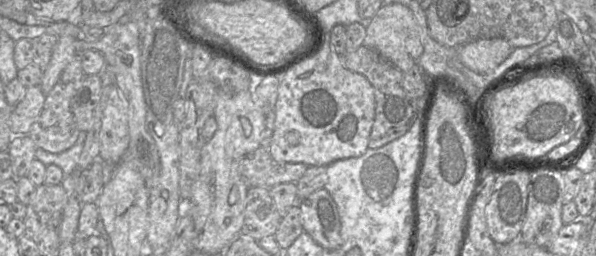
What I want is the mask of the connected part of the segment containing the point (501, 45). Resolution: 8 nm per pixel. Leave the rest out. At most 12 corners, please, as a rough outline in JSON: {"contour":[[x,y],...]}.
{"contour":[[481,38],[458,47],[458,59],[487,73],[513,49],[502,38]]}

